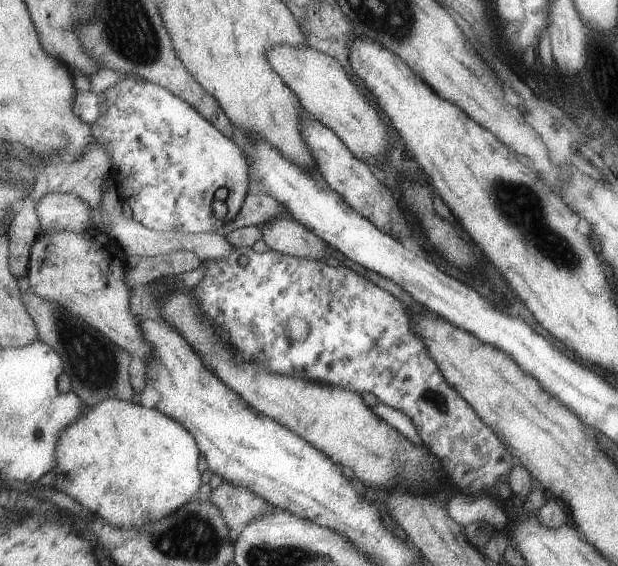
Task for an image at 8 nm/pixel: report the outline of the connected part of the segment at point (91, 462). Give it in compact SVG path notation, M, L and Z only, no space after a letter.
M106 399L96 407L90 407L88 415L80 415L76 423L62 431L56 455L58 465L52 471L52 487L56 491L64 491L90 515L108 519L108 523L124 529L130 529L130 525L136 527L140 523L146 523L152 517L164 519L172 515L176 509L186 507L186 503L190 503L202 487L198 461L204 453L198 445L198 439L178 419L172 419L156 407L148 409L134 405L132 401Z

